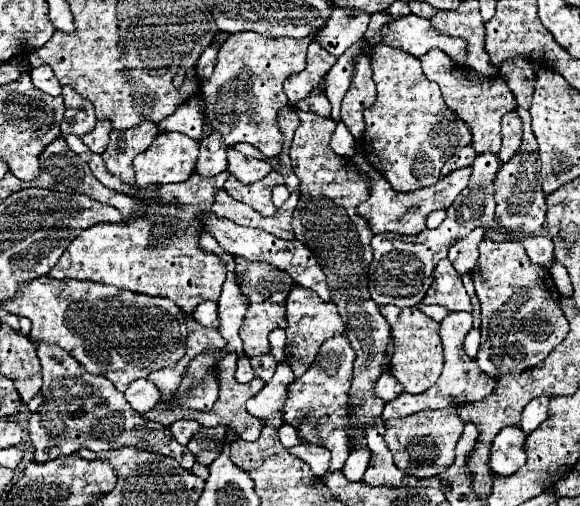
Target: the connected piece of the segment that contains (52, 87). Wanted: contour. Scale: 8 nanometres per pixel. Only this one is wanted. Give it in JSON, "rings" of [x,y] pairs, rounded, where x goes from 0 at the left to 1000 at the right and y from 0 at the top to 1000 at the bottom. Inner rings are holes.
{"rings":[[[64,130],[53,138],[53,158],[57,170],[88,186],[88,190],[102,190],[105,186],[105,166],[98,162],[91,138],[84,138],[84,130]]]}

